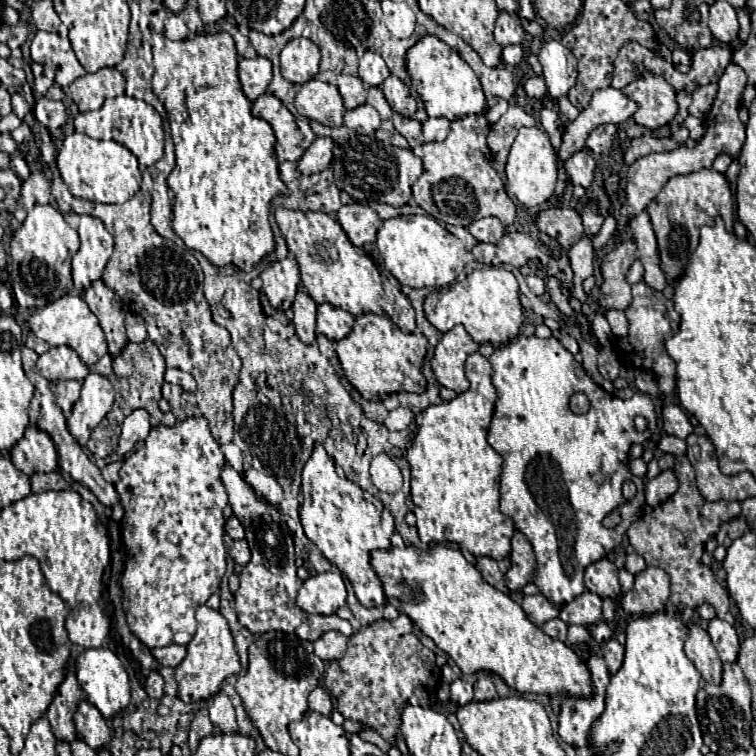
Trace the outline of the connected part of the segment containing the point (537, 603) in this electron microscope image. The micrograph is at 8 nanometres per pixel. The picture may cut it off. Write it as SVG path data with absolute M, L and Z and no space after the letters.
M524 595L522 597L522 609L526 611L528 619L534 623L534 625L542 625L554 617L560 615L560 605L552 603L550 599L546 599L544 595Z

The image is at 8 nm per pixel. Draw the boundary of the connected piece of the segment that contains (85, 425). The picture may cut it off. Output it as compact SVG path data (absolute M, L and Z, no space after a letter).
M90 373L82 383L80 399L74 403L72 413L66 421L70 435L86 451L90 431L102 421L114 403L114 389L110 381L98 373Z

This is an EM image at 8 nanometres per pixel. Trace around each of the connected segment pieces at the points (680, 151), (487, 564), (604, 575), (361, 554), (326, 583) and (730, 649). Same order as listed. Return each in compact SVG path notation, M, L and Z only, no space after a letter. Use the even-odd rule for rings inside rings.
M730 63L724 71L724 75L718 81L718 95L712 103L712 109L706 115L706 133L704 137L698 141L696 147L688 149L686 145L680 145L674 151L666 151L666 153L652 153L646 157L640 157L638 161L634 161L628 167L626 173L626 197L620 209L620 217L618 217L618 229L616 233L622 233L630 219L636 217L638 213L642 213L646 209L646 205L654 199L654 195L658 195L658 191L664 187L664 183L674 177L674 175L688 175L692 171L700 171L700 169L710 169L716 155L726 153L730 157L736 157L744 145L744 123L738 119L738 109L740 109L740 97L742 91L746 87L746 73L742 67L738 67L736 63Z
M478 557L476 567L480 569L484 581L490 583L492 587L496 587L496 589L500 589L500 591L504 591L504 593L508 593L508 595L514 595L514 597L520 595L520 593L512 593L512 591L506 587L506 583L504 583L504 573L502 573L498 561L488 559L488 557Z
M600 559L596 563L592 563L586 569L584 575L584 583L588 591L594 591L594 595L606 599L616 599L620 593L620 583L618 583L618 569L612 561L608 559Z
M316 443L312 457L304 465L302 497L300 521L306 537L334 567L340 569L342 575L348 577L364 607L382 607L386 603L386 595L378 573L370 565L370 555L376 549L390 549L390 537L394 533L394 519L390 511L374 495L362 491L348 479L340 479L334 469L334 461L320 443Z
M320 573L308 577L296 599L298 607L312 615L332 615L346 605L346 585L340 573Z
M712 619L710 621L710 627L708 627L708 635L716 647L716 651L720 653L720 659L722 661L736 661L736 655L738 655L738 649L740 649L740 641L738 641L738 631L722 621L722 619Z

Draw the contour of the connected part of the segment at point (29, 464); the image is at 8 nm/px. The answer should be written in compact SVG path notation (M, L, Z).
M36 425L26 427L24 437L10 449L10 457L16 469L26 475L50 473L58 469L58 453L54 441Z

